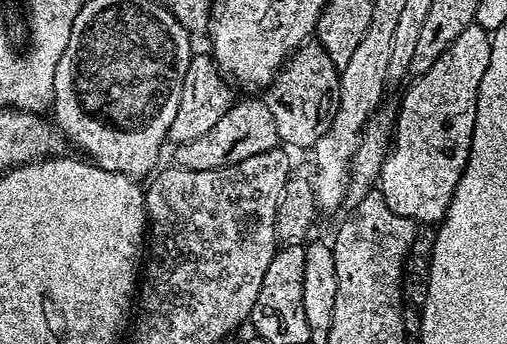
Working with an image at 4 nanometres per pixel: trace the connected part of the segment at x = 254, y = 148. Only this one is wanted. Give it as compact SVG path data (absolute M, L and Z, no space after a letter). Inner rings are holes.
M235 100L226 114L204 135L191 141L181 142L174 153L173 164L184 169L208 171L219 169L225 165L235 165L252 155L260 155L269 149L279 148L280 140L276 131L276 123L265 100Z

